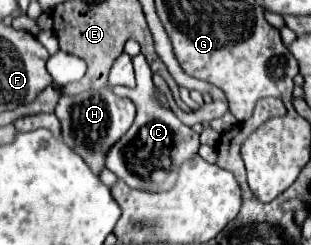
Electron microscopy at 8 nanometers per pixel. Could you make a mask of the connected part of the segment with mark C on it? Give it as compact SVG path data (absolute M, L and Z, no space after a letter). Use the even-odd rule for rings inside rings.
M138 54L134 58L134 70L136 70L138 86L134 90L130 90L130 96L136 96L138 116L136 116L136 122L132 124L132 128L126 132L126 136L118 144L114 144L114 148L110 148L108 158L106 158L106 166L120 180L124 180L130 188L150 190L152 174L158 170L158 164L160 162L162 164L174 162L174 166L178 166L184 160L192 160L198 154L200 140L198 140L198 134L190 126L184 126L174 116L172 110L164 108L156 100L156 88L152 82L152 72L150 72L150 66L142 54Z

